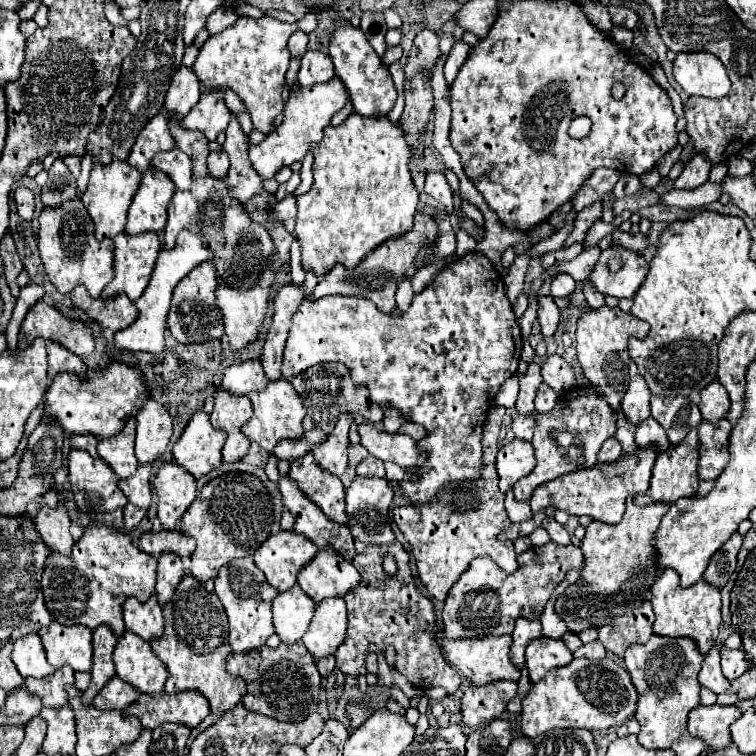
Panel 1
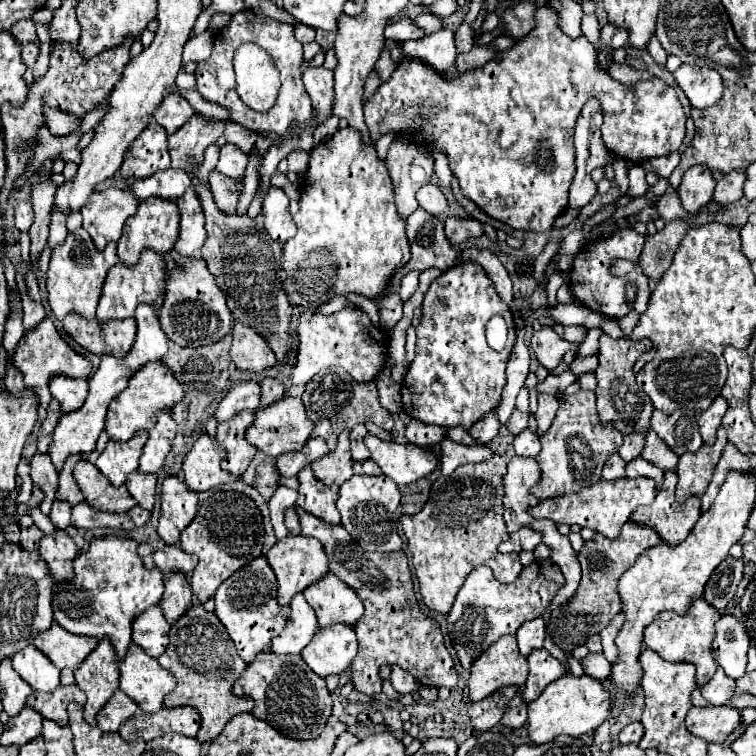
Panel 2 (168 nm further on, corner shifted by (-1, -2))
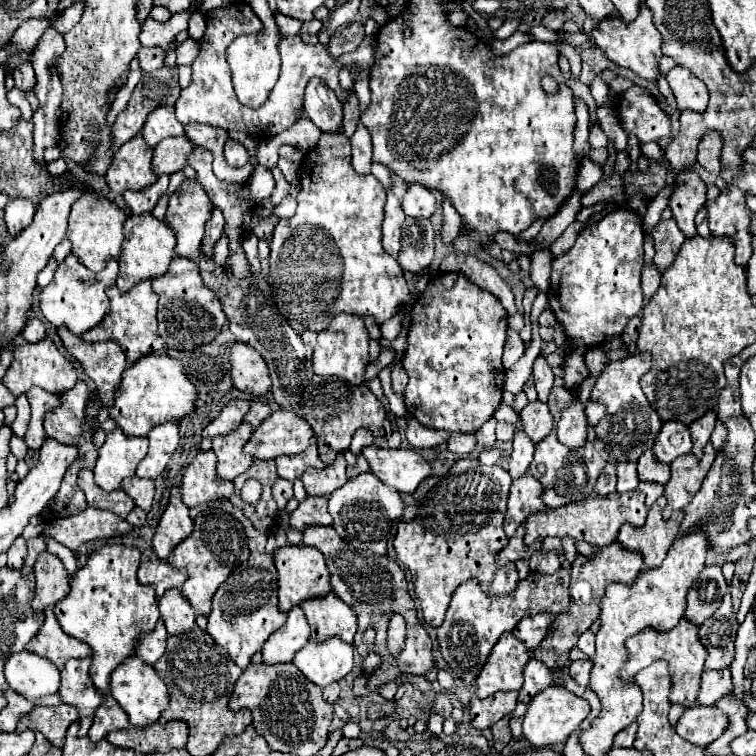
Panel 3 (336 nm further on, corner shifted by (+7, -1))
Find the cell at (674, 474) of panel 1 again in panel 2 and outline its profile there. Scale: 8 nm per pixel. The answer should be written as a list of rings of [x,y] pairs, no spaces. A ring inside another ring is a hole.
[[[666,472],[662,492],[658,492],[656,500],[650,506],[636,508],[630,518],[636,524],[654,528],[666,546],[680,544],[700,518],[700,498],[692,496],[684,504],[678,504],[674,500],[674,488],[676,474]]]

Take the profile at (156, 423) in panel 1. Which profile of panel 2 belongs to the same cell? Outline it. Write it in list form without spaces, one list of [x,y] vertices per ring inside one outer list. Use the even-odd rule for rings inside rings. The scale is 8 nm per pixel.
[[[170,412],[158,414],[158,424],[150,430],[150,438],[142,450],[140,456],[140,472],[144,474],[156,474],[172,448],[172,440],[176,436],[176,422],[170,416]]]

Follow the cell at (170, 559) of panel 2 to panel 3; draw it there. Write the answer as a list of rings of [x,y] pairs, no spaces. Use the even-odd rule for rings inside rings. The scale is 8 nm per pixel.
[[[146,559],[140,563],[138,569],[138,581],[154,585],[158,597],[162,597],[164,591],[170,587],[182,587],[186,577],[186,569],[176,569],[162,559]]]

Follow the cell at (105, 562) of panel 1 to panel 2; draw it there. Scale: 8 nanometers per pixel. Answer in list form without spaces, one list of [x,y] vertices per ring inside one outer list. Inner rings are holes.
[[[94,538],[88,552],[80,554],[72,568],[74,578],[52,588],[54,620],[72,634],[90,638],[108,638],[122,660],[132,642],[132,622],[150,606],[162,600],[164,578],[156,568],[144,568],[138,556],[138,542],[130,538]]]

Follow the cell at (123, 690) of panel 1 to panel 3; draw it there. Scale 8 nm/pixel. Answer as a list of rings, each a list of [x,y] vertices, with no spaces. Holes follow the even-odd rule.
[[[108,693],[104,697],[104,701],[100,703],[100,707],[96,709],[96,715],[94,715],[94,723],[88,731],[88,737],[92,741],[100,741],[104,739],[110,731],[118,731],[118,729],[128,729],[130,727],[130,721],[128,721],[128,715],[126,711],[122,711],[122,707],[118,705],[116,699],[112,699],[112,695]]]

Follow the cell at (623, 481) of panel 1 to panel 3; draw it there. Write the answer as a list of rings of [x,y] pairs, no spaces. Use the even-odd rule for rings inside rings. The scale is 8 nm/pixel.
[[[628,491],[628,493],[610,493],[606,497],[600,495],[592,495],[584,501],[578,503],[570,503],[570,505],[562,505],[556,509],[546,509],[546,511],[538,511],[532,513],[526,523],[526,535],[524,535],[524,543],[530,545],[534,543],[538,537],[548,537],[548,535],[556,535],[556,537],[564,537],[570,535],[572,539],[584,539],[590,545],[598,545],[604,547],[608,543],[612,543],[618,537],[618,531],[622,527],[622,523],[632,523],[632,525],[642,525],[646,521],[646,503],[640,491]]]

